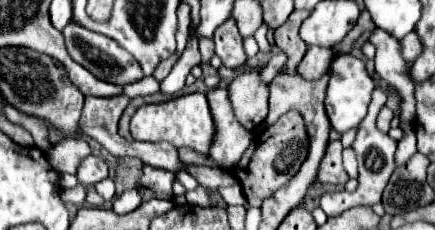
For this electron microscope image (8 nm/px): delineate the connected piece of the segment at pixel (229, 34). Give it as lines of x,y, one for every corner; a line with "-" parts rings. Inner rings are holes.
234,18
226,20
220,28
216,28
214,42
216,42
216,54
222,58
222,64
226,68
238,68
246,62
242,36
238,34

